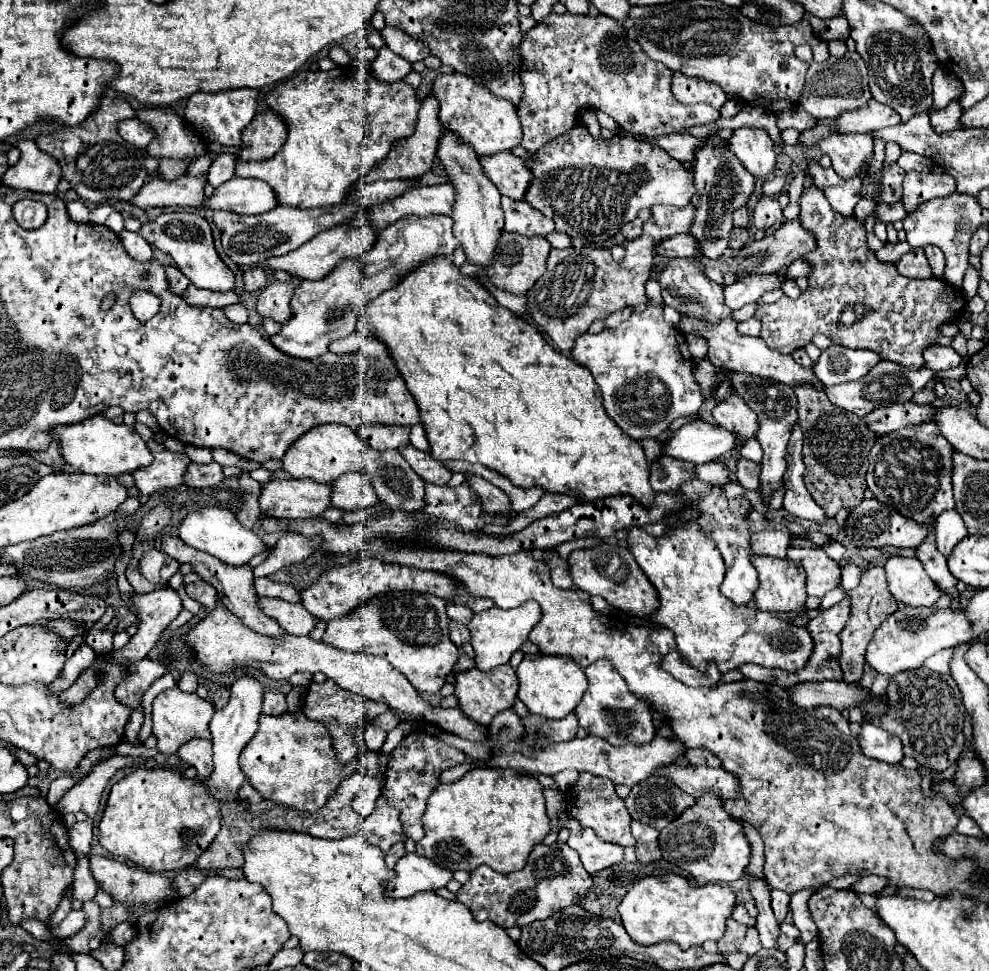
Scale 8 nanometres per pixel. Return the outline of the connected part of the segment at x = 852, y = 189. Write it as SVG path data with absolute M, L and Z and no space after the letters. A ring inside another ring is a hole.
M809 164L807 170L813 176L813 184L825 192L831 208L843 216L851 216L855 204L861 198L861 180L843 180L833 168L821 168L819 164Z

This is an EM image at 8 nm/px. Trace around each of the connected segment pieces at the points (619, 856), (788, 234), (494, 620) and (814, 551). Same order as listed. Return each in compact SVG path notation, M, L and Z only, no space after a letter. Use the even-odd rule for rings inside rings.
M566 811L559 815L560 828L567 828L571 832L567 844L579 854L583 868L589 874L595 874L603 868L619 864L623 860L623 848L617 844L609 844L601 840L591 828L583 828L574 818L567 818Z
M793 220L793 222L783 222L779 228L775 228L769 236L761 238L761 240L753 240L749 244L745 244L745 248L739 250L739 254L733 256L731 260L731 272L735 274L735 278L745 278L745 276L751 276L751 274L773 274L777 272L781 266L785 264L791 264L793 260L801 258L803 254L811 252L815 246L815 238L803 230L803 226L799 224L799 220Z
M529 600L517 608L501 610L497 606L483 610L473 616L473 620L467 624L471 630L471 646L475 650L475 666L479 670L493 670L501 664L507 664L511 654L517 652L523 642L529 640L529 632L537 626L537 620L541 620L541 608L535 600Z
M789 548L787 558L799 562L807 572L807 594L823 598L841 586L841 566L821 548Z

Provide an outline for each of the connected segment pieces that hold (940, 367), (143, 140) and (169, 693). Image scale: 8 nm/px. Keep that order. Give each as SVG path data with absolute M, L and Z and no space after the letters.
M933 344L931 348L927 348L923 352L923 358L925 358L925 366L931 368L933 372L951 370L951 368L957 368L961 364L961 356L951 346Z
M131 118L119 124L119 134L137 148L147 148L151 140L157 138L157 132L151 128L151 124L145 124L139 118Z
M175 688L163 690L155 700L153 700L153 734L157 736L159 752L161 754L177 754L181 744L193 740L193 738L209 738L209 720L213 718L213 704L199 698L197 694L189 694Z

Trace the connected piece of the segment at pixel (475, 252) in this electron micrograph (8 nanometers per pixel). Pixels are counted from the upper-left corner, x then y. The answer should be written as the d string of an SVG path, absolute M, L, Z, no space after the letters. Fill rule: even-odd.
M451 132L441 134L441 144L437 150L437 156L441 164L445 166L455 190L457 190L457 202L455 210L451 214L453 218L453 234L459 240L461 248L465 250L465 256L471 264L477 264L483 272L487 270L489 264L493 264L493 252L497 248L497 240L503 232L503 210L501 210L501 194L495 188L493 182L489 182L483 176L481 164L477 160L477 154L467 146L457 142Z

